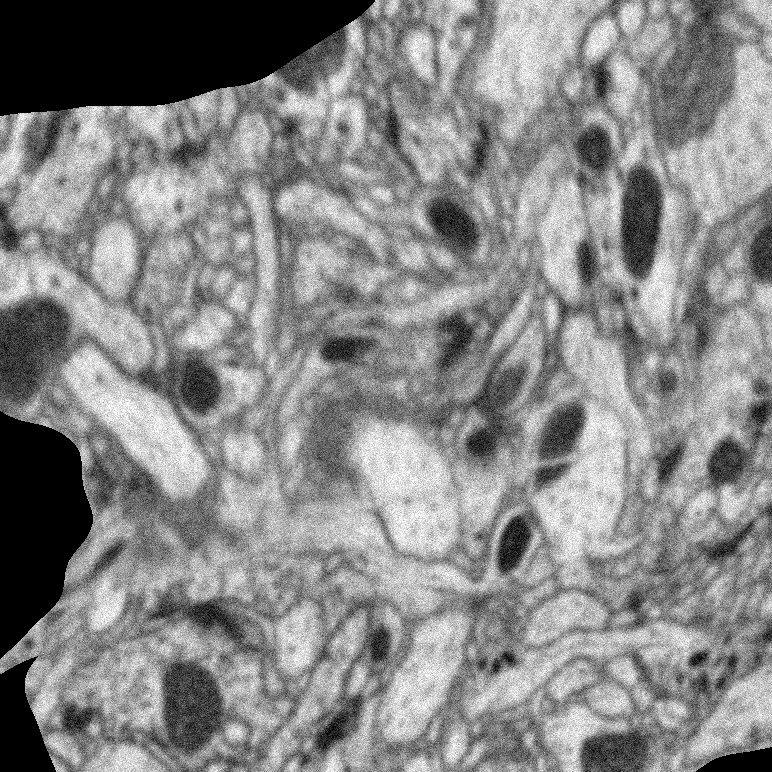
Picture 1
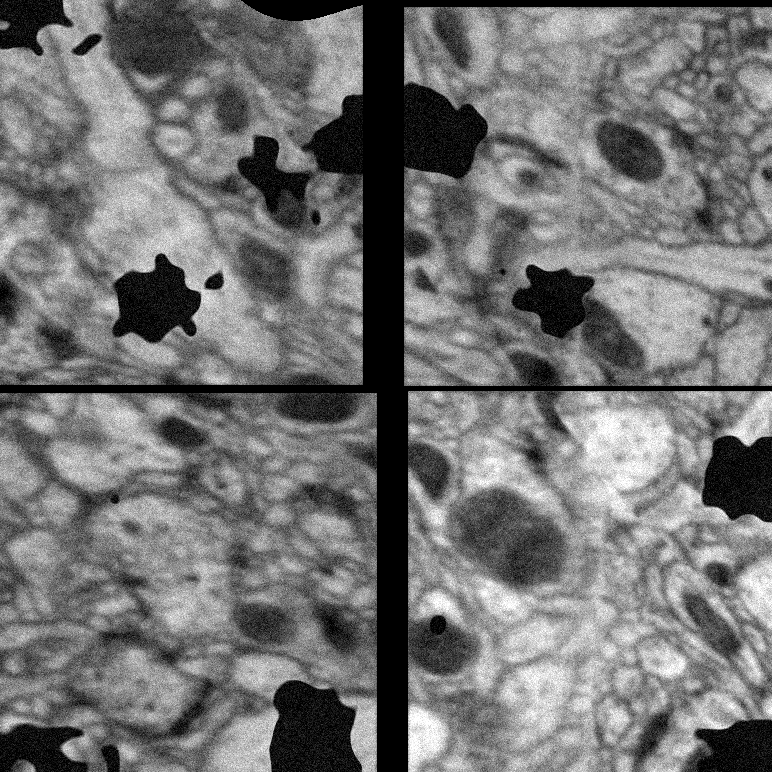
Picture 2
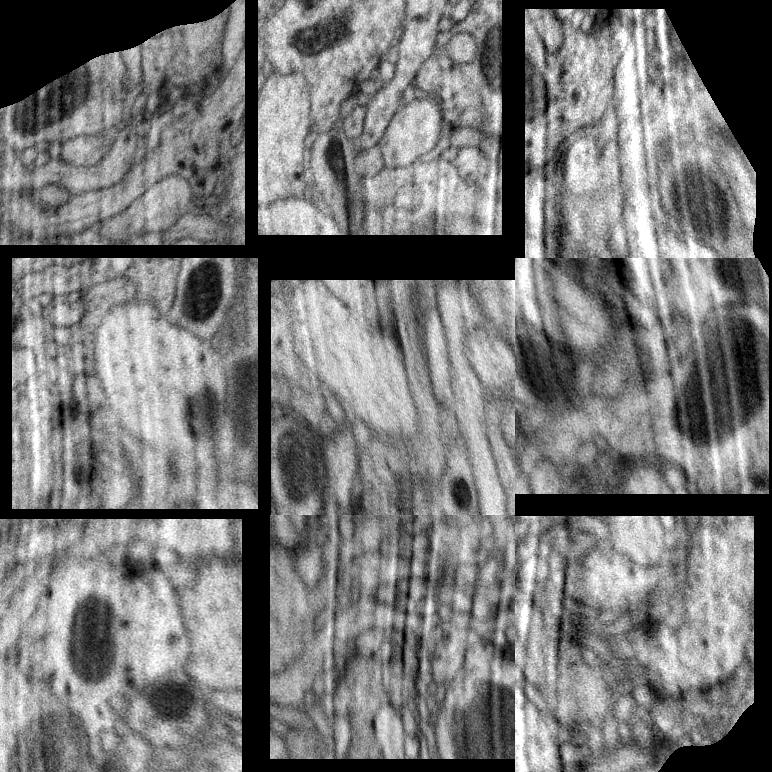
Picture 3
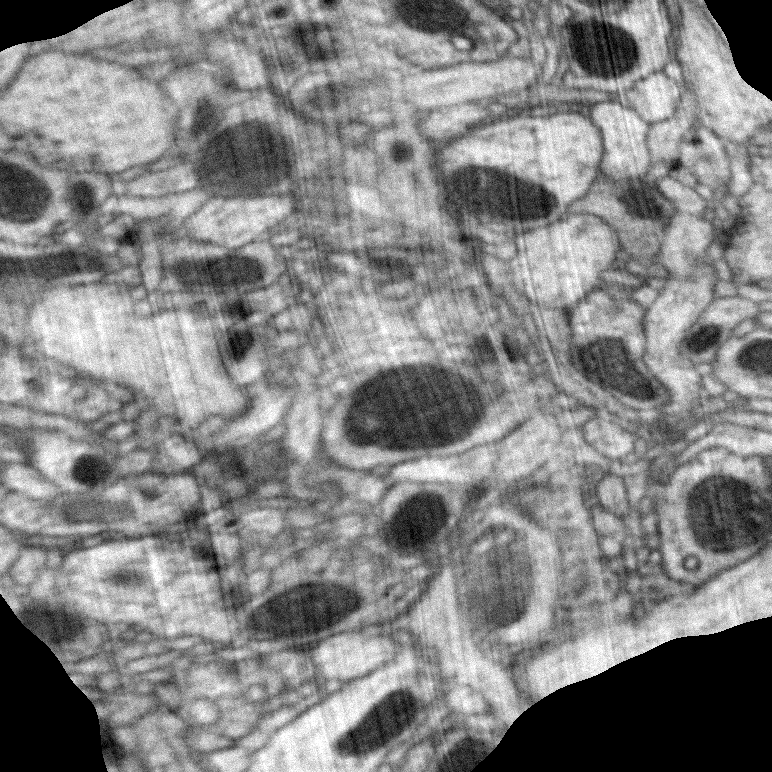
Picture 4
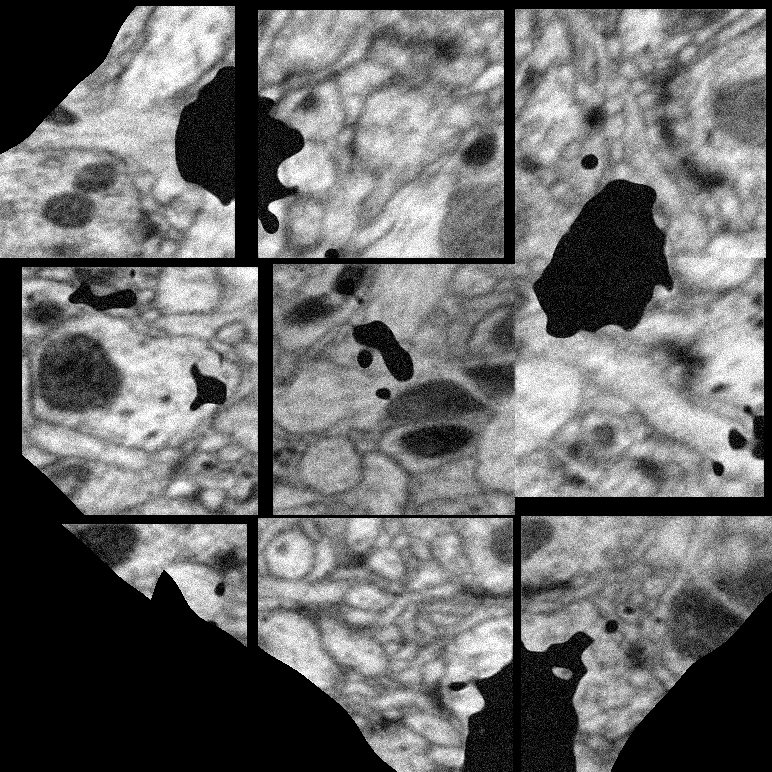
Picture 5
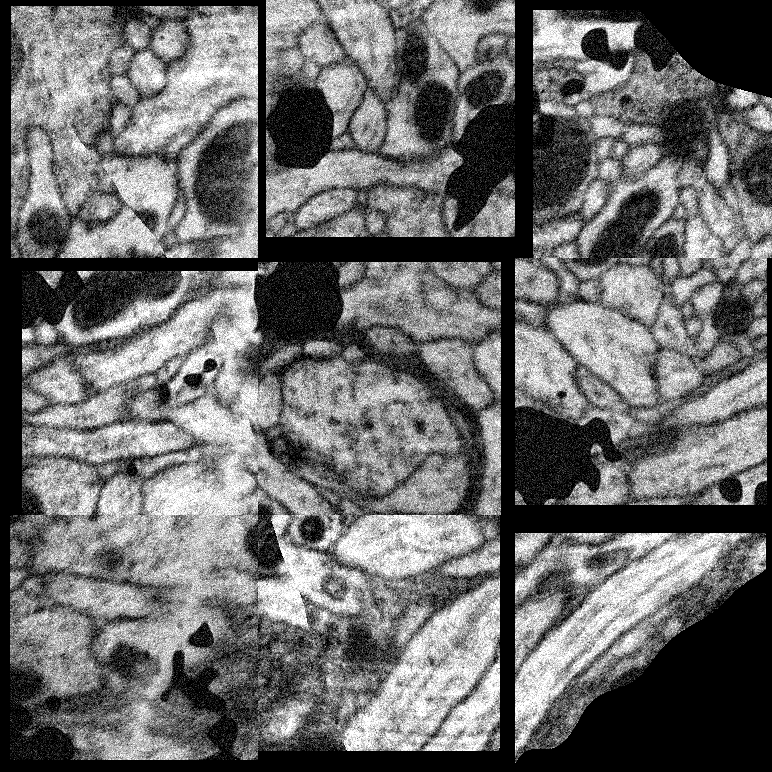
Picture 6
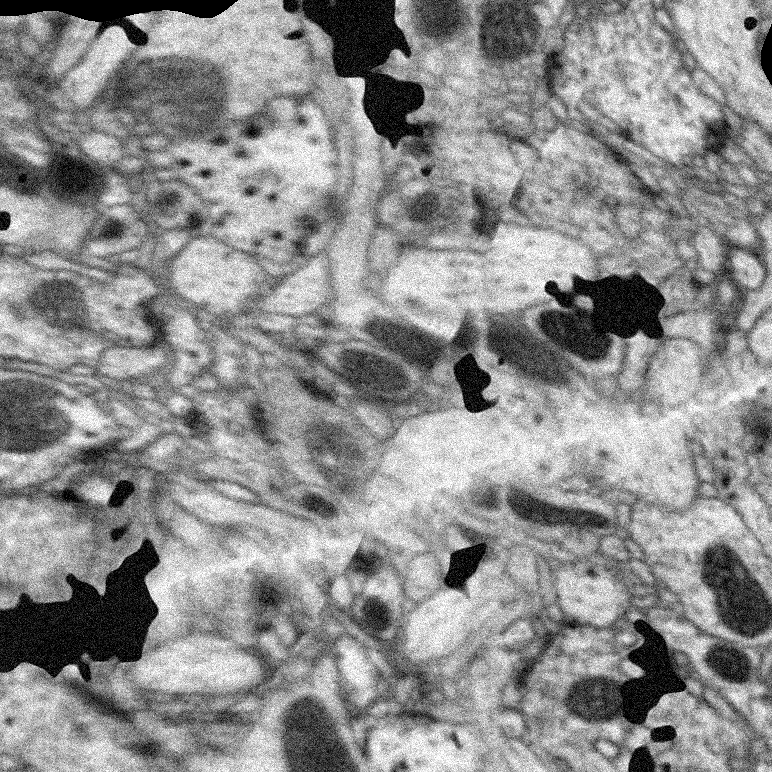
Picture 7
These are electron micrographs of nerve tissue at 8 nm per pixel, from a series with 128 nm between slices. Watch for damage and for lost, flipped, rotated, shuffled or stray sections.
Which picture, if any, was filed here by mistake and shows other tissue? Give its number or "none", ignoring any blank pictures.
6

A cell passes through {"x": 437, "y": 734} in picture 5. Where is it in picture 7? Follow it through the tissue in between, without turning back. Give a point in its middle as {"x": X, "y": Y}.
{"x": 758, "y": 144}

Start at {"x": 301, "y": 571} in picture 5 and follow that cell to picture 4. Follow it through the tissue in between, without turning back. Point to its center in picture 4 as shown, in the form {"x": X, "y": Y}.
{"x": 655, "y": 99}

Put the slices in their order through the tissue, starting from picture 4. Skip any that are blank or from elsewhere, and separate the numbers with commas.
4, 2, 1, 3, 7, 5

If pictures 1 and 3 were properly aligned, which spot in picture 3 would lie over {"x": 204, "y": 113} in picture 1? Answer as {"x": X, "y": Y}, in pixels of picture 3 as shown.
{"x": 571, "y": 668}

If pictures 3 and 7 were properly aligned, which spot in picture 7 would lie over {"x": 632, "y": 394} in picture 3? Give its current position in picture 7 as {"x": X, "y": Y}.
{"x": 338, "y": 670}

